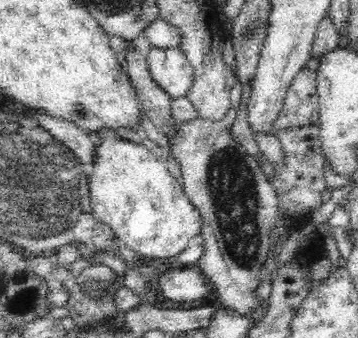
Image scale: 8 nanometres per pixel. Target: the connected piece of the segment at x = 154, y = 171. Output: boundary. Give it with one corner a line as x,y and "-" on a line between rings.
35,110
34,116
40,122
40,126
48,128
54,138
60,140
62,144
66,144
66,147
70,148
83,164
89,166
93,217
99,223
106,224
112,233
116,233
116,237
124,241
126,248
132,249
132,252
140,253
140,256
144,255
144,257
152,257
152,259
172,259
172,257
180,255
184,249
188,249
190,239
203,231
203,220
200,213
184,193
181,178
174,178
166,168
162,152
150,151
142,144
117,138
117,133
110,130
96,131
93,138
75,126
74,123
58,117
51,117
51,115
43,113
42,110

